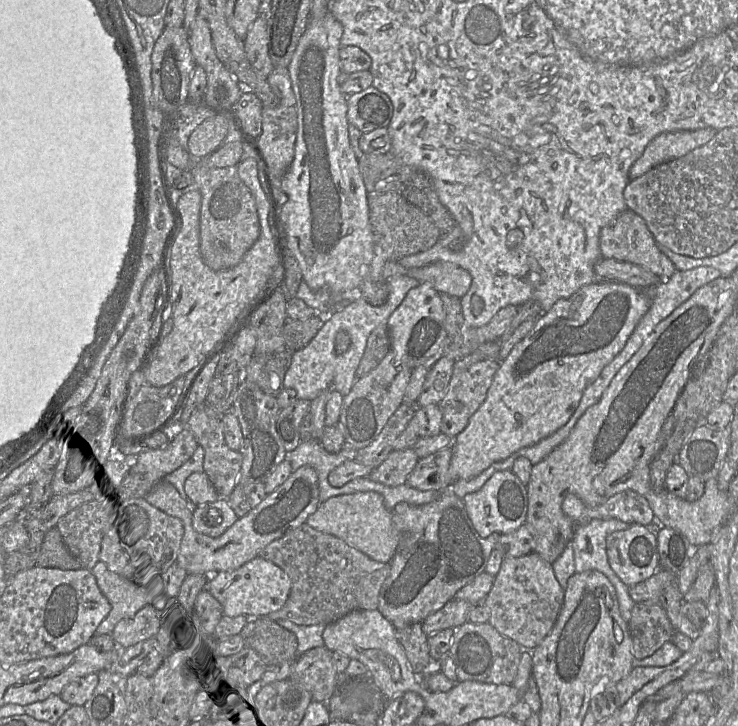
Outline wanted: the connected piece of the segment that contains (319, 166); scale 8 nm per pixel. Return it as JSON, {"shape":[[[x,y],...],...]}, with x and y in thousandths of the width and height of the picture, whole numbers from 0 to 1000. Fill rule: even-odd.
{"shape":[[[447,17],[435,28],[419,28],[390,91],[401,136],[404,178],[398,219],[381,247],[385,281],[377,288],[388,343],[400,353],[411,386],[424,399],[443,398],[450,405],[488,401],[488,393],[500,377],[508,354],[508,324],[500,300],[499,263],[473,191],[472,134],[463,128],[458,116],[463,47],[463,33]]]}

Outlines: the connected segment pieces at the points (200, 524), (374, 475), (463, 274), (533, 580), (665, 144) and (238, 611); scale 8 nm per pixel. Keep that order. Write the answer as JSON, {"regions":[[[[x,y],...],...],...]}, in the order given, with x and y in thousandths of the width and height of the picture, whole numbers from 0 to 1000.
{"regions":[[[[306,686],[267,697],[262,704],[262,727],[285,740],[299,738],[321,715],[321,709]]],[[[560,617],[531,620],[499,657],[528,671],[541,669],[551,664],[566,635],[568,631]]],[[[523,360],[519,365],[519,382],[550,379],[565,384],[570,391],[581,390],[596,405],[625,410],[636,399],[640,382],[631,372],[612,362],[588,362],[585,365],[549,369],[539,360]]],[[[717,762],[706,767],[683,769],[679,782],[671,793],[667,810],[653,832],[663,842],[661,858],[679,875],[698,883],[709,894],[721,897],[747,871],[764,828],[764,811],[752,795],[748,777],[728,762]]],[[[947,176],[896,183],[874,202],[852,234],[852,248],[862,247],[897,225],[928,215],[969,189],[972,179]]],[[[347,767],[327,781],[283,793],[278,811],[301,833],[304,848],[344,851],[379,840],[390,825],[396,802],[378,780]]]]}

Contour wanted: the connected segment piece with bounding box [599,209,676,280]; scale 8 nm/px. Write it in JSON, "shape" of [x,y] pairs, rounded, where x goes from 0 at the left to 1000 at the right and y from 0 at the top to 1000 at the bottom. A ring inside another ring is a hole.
{"shape":[[[848,288],[828,309],[813,320],[812,339],[816,354],[852,361],[869,366],[893,380],[908,383],[916,373],[911,360],[894,344],[874,303],[860,292]]]}

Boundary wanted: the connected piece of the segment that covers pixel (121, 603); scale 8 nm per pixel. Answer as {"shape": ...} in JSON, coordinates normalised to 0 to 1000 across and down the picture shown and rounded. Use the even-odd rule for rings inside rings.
{"shape":[[[133,773],[123,784],[138,818],[150,832],[150,840],[130,866],[129,875],[152,873],[156,861],[182,848],[211,821],[209,802],[184,800],[165,793]]]}

